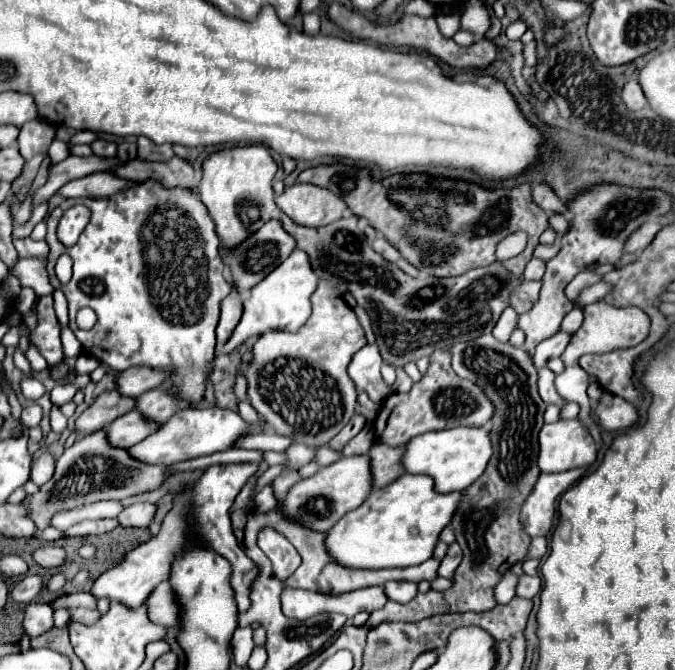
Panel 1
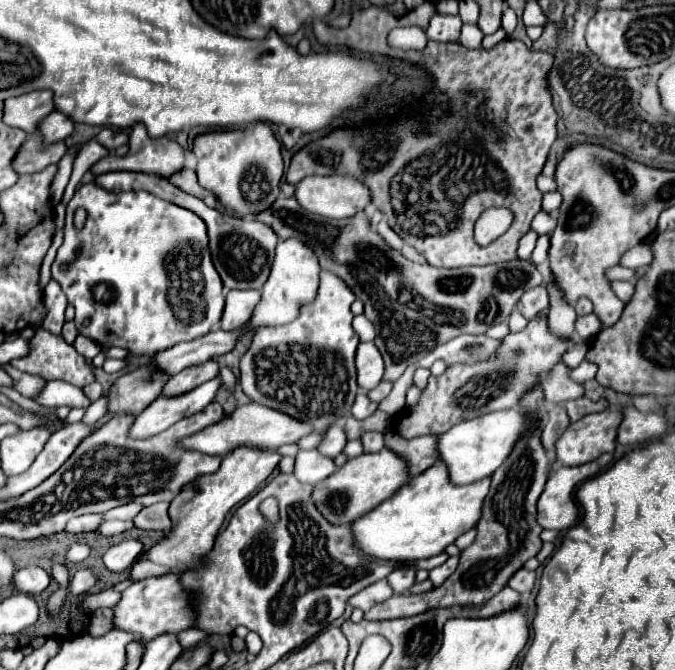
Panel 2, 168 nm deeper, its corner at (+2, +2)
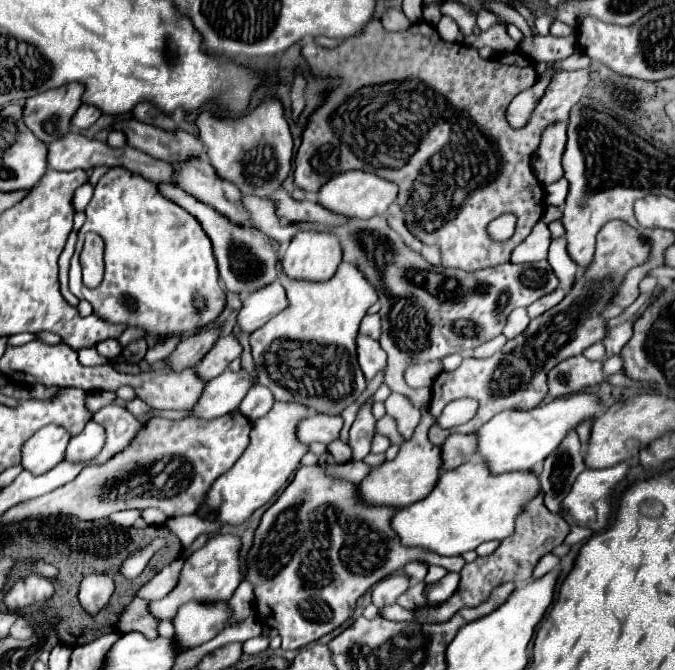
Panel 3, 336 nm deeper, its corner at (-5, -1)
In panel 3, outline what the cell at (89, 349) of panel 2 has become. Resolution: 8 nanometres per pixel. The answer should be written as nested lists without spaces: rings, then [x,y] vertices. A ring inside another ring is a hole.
[[[102,340],[102,342],[96,344],[96,350],[98,350],[100,356],[104,356],[108,360],[116,358],[118,354],[122,354],[122,348],[120,348],[120,344],[116,340]]]

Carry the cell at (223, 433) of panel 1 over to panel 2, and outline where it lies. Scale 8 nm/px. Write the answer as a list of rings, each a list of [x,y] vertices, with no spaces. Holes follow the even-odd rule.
[[[251,403],[251,405],[237,407],[235,413],[227,415],[225,421],[221,421],[221,425],[209,425],[209,429],[203,429],[203,433],[195,433],[193,437],[187,437],[181,445],[185,449],[197,449],[209,455],[227,455],[237,445],[261,445],[261,449],[277,449],[283,443],[297,443],[311,431],[313,427],[309,423],[297,421],[277,409],[267,409],[265,405]]]

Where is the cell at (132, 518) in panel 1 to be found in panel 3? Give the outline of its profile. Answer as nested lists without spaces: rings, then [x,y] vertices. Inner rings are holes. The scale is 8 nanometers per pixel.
[[[194,514],[168,518],[168,520],[164,522],[164,526],[166,526],[172,534],[176,534],[176,536],[184,542],[184,546],[188,546],[196,536],[204,534],[206,530],[214,530],[214,524],[212,524],[212,522],[202,520],[202,518],[194,516]]]

